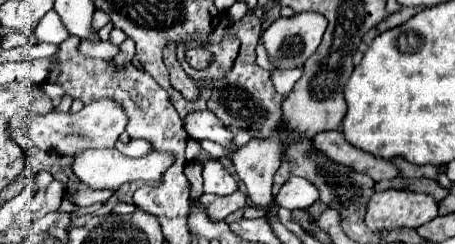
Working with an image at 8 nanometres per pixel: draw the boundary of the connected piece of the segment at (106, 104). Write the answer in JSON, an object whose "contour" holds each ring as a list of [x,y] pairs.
{"contour":[[[98,99],[86,105],[80,113],[62,113],[54,109],[46,115],[30,117],[28,135],[30,135],[32,145],[40,147],[42,151],[76,157],[86,149],[114,149],[120,133],[126,127],[126,121],[128,119],[124,111],[116,103],[112,103],[112,99]]]}

